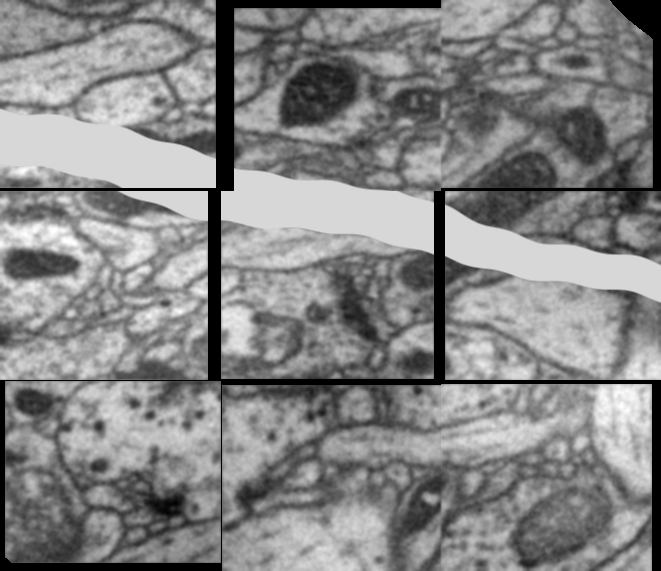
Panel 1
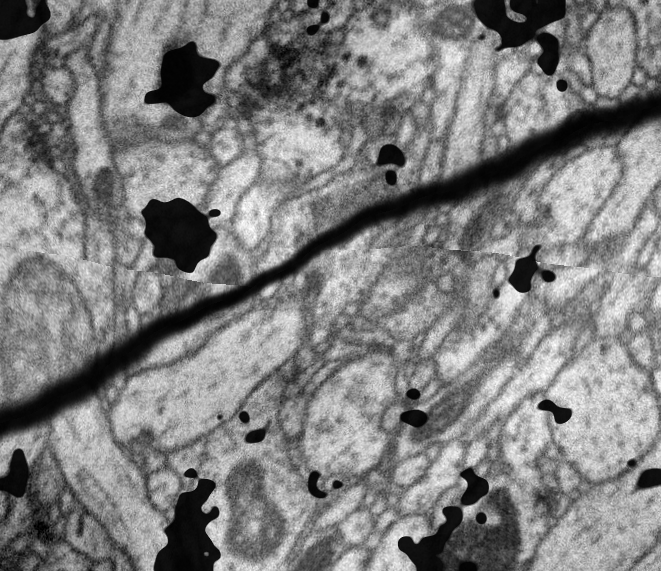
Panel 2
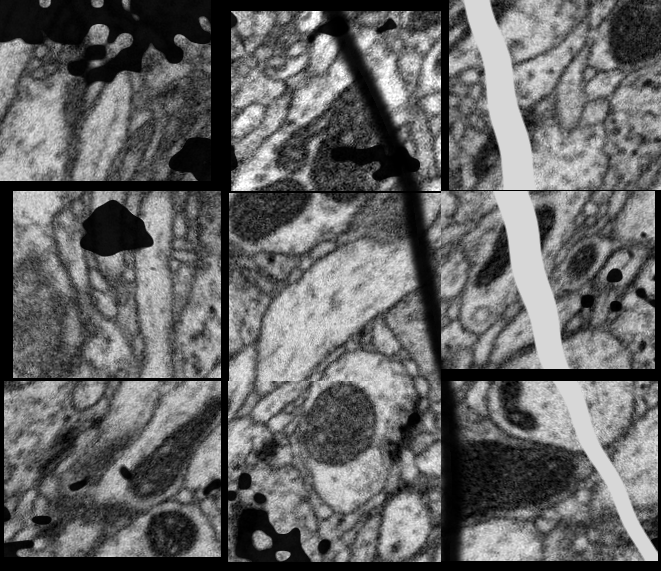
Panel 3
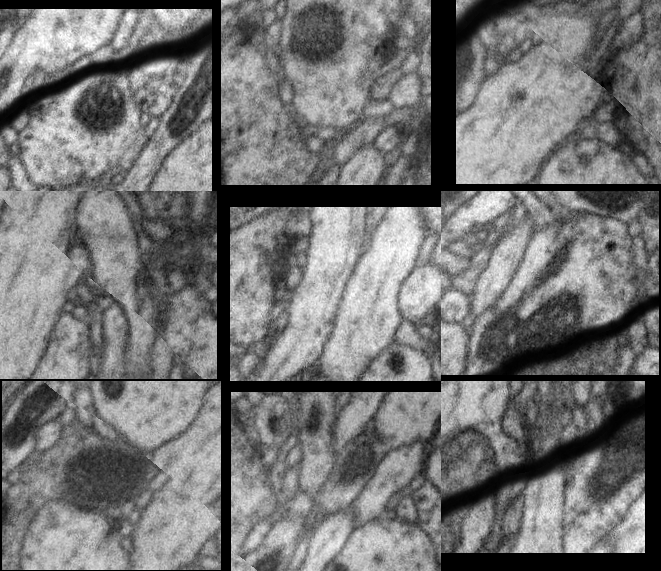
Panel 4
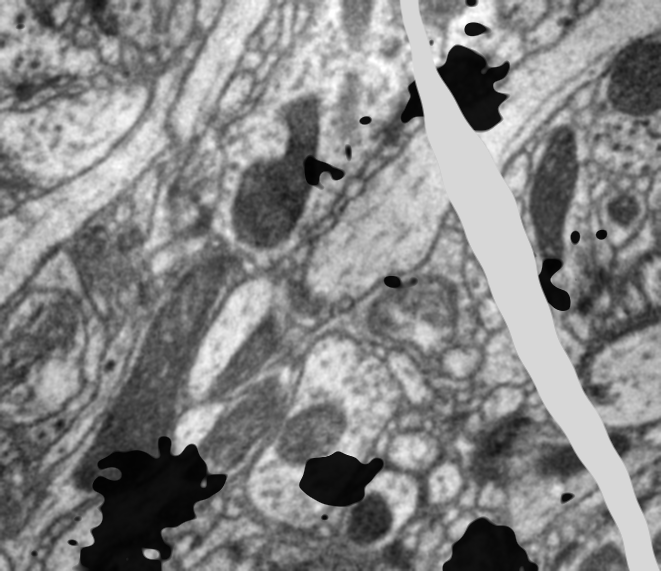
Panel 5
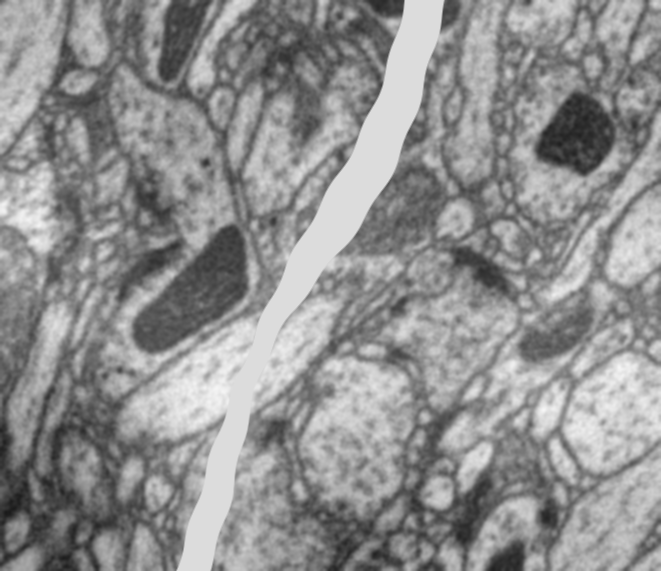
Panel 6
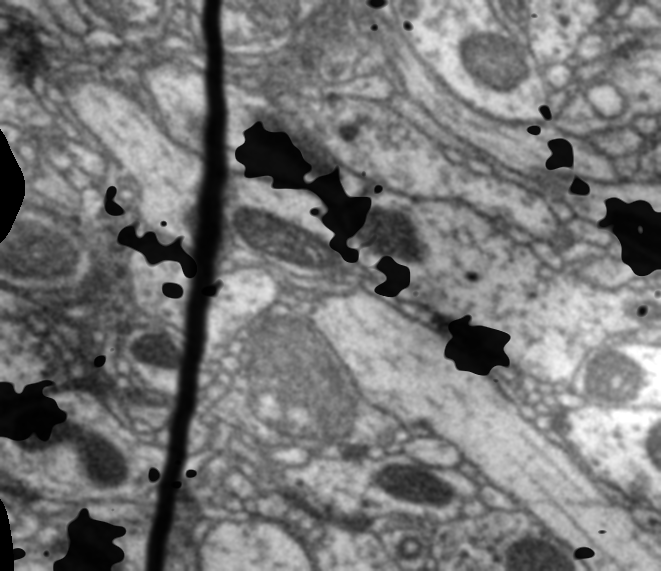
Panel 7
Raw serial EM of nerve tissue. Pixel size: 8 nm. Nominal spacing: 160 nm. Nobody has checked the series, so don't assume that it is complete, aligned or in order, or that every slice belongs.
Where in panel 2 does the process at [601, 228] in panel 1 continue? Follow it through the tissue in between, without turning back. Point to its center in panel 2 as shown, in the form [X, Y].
[187, 463]

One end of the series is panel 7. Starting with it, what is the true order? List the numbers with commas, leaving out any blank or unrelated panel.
7, 5, 3, 4, 6, 2, 1

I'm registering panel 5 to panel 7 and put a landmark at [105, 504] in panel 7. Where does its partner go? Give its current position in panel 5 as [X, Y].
[526, 541]

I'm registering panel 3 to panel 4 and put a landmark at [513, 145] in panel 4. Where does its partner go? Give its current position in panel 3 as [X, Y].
[294, 366]

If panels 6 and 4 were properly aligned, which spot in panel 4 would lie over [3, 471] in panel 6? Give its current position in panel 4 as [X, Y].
[241, 290]

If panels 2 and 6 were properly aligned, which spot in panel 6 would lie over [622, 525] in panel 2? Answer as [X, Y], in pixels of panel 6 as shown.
[610, 527]

